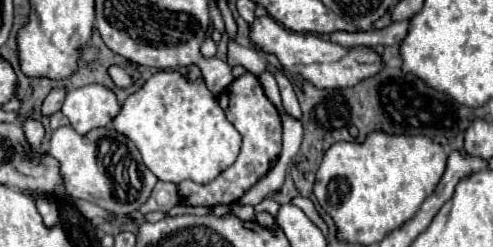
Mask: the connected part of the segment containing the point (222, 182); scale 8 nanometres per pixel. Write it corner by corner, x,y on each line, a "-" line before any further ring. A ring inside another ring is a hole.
245,73
239,79
235,79
221,95
219,103
227,115
227,119
235,125
235,129
241,133
243,143
237,161
227,167
223,173
219,173
211,183
199,185
193,181
183,181
179,183
179,195
181,203
195,207
195,205
205,205
205,207
215,207
215,205
229,205
241,199
241,195
251,189
267,171
271,161
275,161
281,153
281,117
275,109
275,105
265,97
259,79
253,73

